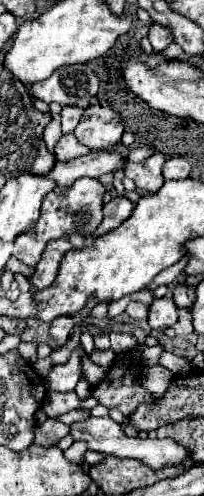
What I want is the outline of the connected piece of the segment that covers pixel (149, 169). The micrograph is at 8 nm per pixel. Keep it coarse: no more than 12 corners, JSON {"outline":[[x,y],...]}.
{"outline":[[165,155],[129,163],[125,177],[139,189],[155,193],[163,185]]}

